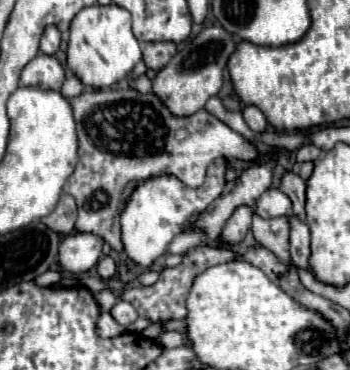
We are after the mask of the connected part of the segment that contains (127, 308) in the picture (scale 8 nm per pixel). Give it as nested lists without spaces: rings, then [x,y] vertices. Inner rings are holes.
[[[117,301],[117,305],[111,309],[111,315],[121,325],[129,325],[129,323],[133,323],[139,317],[135,307],[129,301]]]

